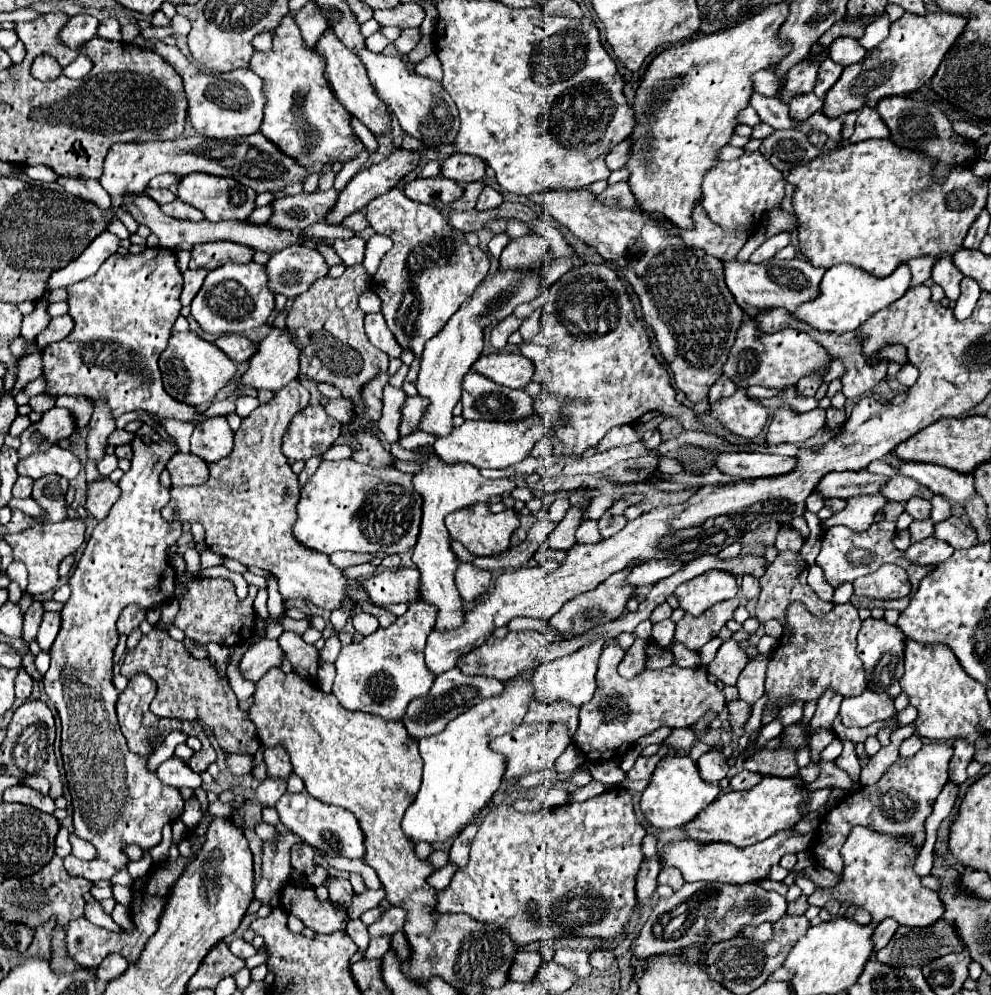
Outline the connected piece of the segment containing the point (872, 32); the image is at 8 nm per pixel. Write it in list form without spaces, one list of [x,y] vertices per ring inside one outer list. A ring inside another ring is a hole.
[[[883,15],[877,23],[871,23],[867,29],[865,29],[865,33],[863,33],[863,37],[859,39],[859,45],[863,47],[863,49],[875,49],[883,39],[887,39],[887,35],[889,35],[889,15]]]

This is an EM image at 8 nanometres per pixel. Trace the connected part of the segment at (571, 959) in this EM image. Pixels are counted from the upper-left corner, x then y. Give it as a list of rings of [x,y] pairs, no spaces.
[[[559,949],[555,953],[555,961],[567,969],[571,969],[579,979],[585,979],[591,973],[589,953],[587,951],[573,951],[573,949]]]

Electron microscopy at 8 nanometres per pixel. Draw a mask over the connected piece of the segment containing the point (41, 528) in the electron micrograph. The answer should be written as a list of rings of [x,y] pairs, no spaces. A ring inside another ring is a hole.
[[[65,519],[61,523],[35,523],[21,533],[5,535],[5,541],[13,549],[13,559],[25,563],[27,567],[27,573],[29,573],[27,593],[29,595],[43,595],[59,583],[59,577],[57,577],[59,563],[67,555],[73,555],[83,543],[83,539],[85,539],[85,523],[81,519]]]

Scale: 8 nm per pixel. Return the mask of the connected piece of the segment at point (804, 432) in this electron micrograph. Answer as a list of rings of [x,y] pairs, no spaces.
[[[779,409],[769,425],[765,443],[767,445],[803,443],[809,437],[813,437],[823,425],[825,425],[823,409],[813,409],[809,413],[793,413],[787,409]]]

